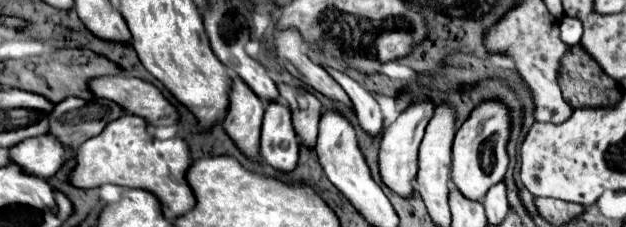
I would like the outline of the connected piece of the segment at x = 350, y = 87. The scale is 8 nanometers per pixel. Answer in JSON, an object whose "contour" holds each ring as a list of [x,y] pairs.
{"contour":[[[323,66],[323,68],[335,78],[335,82],[339,82],[343,86],[347,96],[351,98],[351,102],[357,110],[357,118],[359,118],[361,128],[367,130],[369,134],[379,134],[379,130],[383,126],[383,114],[381,114],[381,108],[379,108],[377,100],[373,98],[373,94],[365,86],[361,86],[353,78],[349,78],[345,72],[339,72],[329,66]]]}

